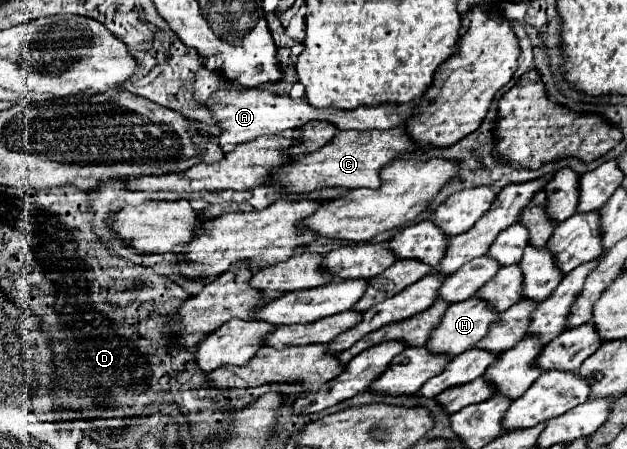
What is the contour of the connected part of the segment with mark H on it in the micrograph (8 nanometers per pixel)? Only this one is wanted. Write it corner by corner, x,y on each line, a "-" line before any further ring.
471,297
467,301
459,301
459,303
453,303
445,315
443,315
443,321
439,323
439,327
435,329
435,333
431,335
431,339
427,341
427,347
435,353
447,353
447,355
459,355
471,347
475,347
491,329
491,325
495,321
499,321
499,311
485,299
479,299
479,297

